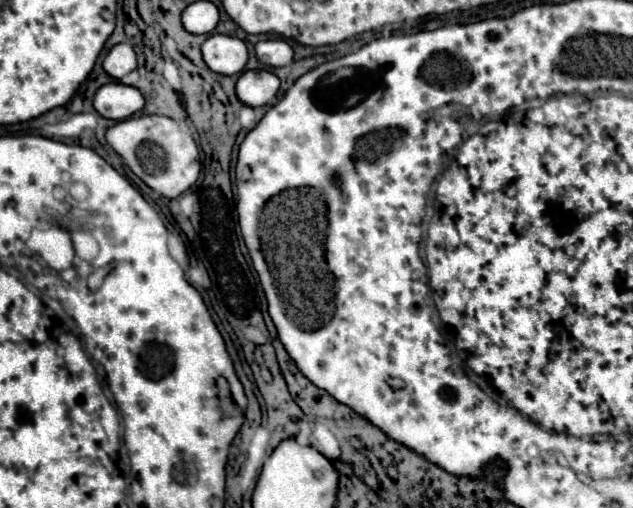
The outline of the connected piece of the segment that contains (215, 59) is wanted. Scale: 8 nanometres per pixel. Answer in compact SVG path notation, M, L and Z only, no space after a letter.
M212 34L202 44L206 66L218 74L238 74L248 62L248 48L240 38L226 34Z

